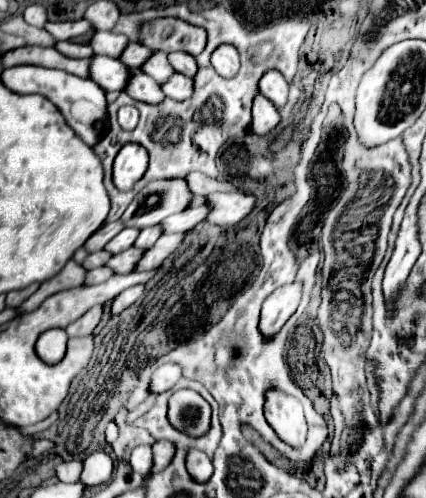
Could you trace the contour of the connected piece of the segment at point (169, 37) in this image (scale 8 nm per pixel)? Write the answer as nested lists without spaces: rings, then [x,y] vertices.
[[[164,17],[144,21],[138,29],[138,43],[166,53],[186,51],[196,57],[206,45],[206,31],[178,17]]]

